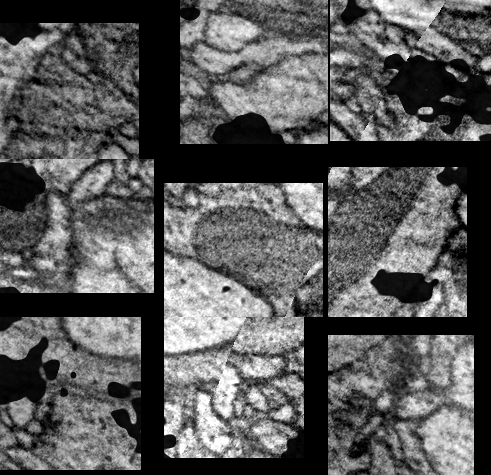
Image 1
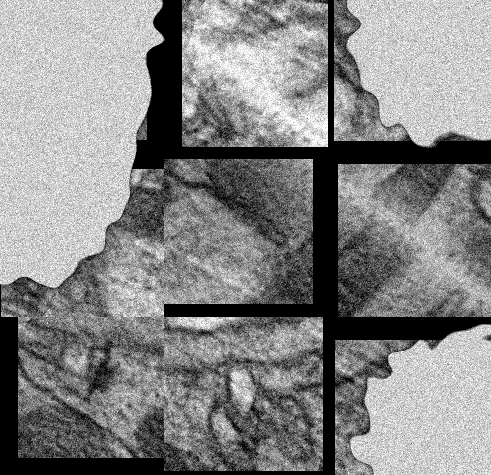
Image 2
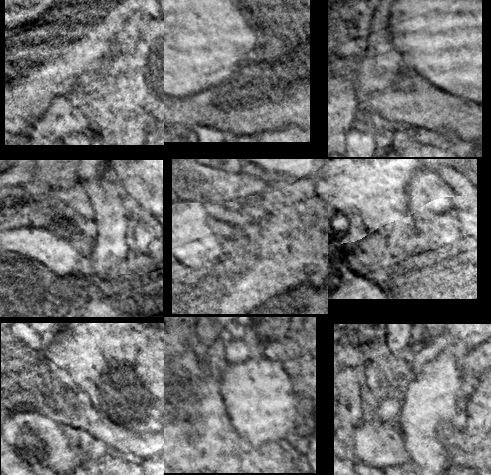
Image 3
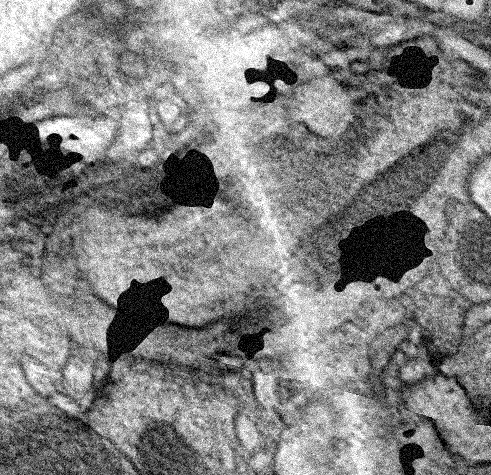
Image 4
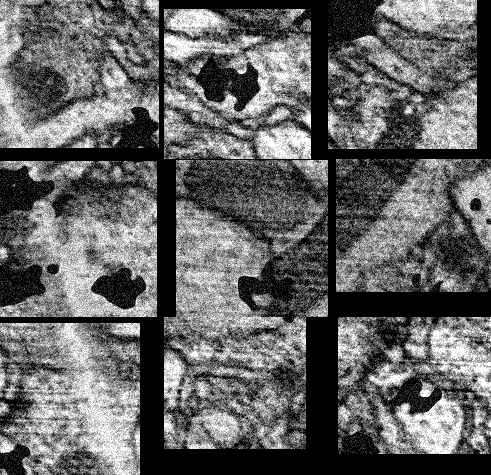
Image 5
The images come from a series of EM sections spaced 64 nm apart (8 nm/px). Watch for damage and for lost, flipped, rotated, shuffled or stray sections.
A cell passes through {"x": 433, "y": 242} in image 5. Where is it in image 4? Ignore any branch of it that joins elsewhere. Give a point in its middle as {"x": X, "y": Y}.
{"x": 474, "y": 263}

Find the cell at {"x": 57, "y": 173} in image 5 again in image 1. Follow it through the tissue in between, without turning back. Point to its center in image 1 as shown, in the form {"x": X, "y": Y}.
{"x": 94, "y": 182}

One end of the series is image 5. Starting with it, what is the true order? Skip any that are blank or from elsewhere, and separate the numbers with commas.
5, 1, 2, 4, 3

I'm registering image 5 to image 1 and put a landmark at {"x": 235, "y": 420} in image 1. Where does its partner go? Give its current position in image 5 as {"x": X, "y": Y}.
{"x": 179, "y": 406}

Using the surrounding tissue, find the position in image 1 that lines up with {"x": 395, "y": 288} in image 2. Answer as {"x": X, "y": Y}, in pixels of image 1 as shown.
{"x": 357, "y": 289}

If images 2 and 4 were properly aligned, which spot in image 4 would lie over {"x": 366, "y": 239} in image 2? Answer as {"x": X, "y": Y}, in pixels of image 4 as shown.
{"x": 342, "y": 217}

